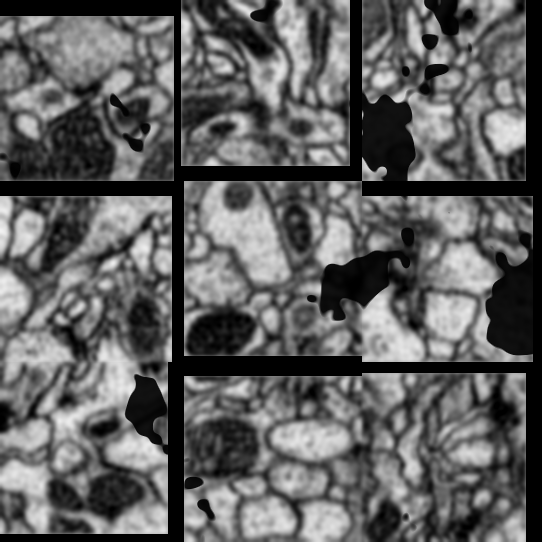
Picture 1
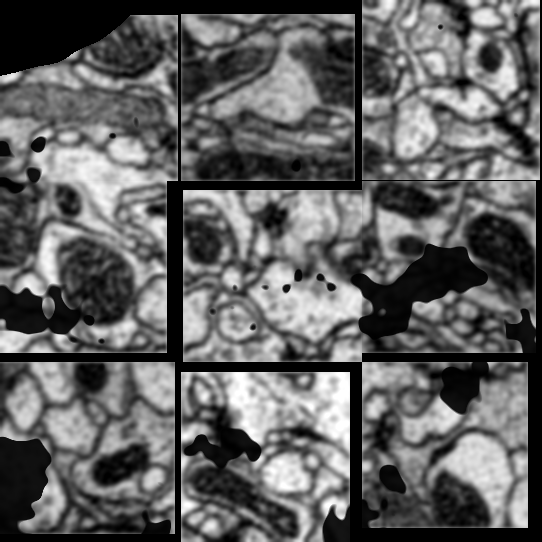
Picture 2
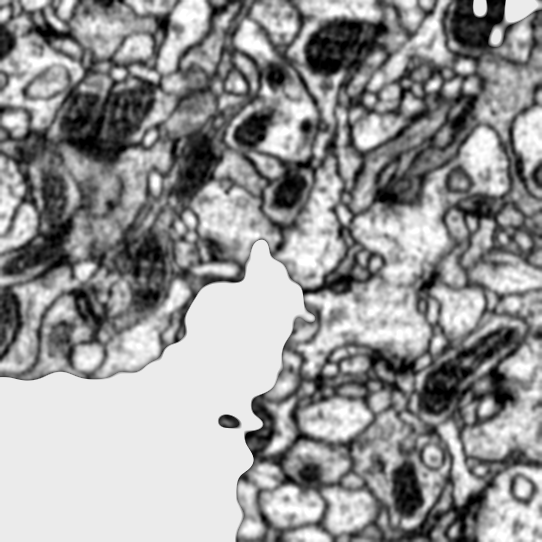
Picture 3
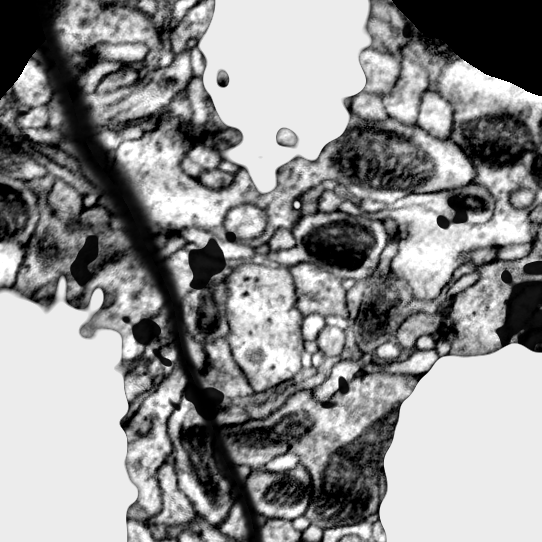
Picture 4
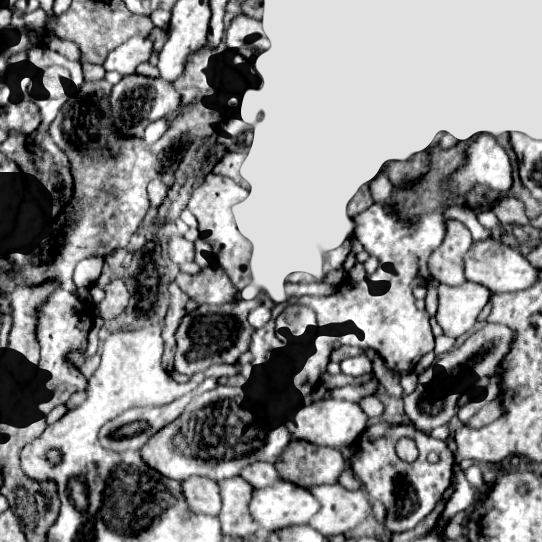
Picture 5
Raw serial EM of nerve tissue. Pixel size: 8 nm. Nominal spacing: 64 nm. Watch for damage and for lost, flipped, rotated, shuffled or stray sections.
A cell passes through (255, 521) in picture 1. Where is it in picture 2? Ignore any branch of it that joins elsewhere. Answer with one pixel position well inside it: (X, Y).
(54, 370)

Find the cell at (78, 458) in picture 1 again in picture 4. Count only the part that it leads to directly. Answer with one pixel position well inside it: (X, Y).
(522, 197)

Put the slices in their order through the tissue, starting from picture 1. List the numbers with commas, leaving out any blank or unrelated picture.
1, 4, 5, 3, 2

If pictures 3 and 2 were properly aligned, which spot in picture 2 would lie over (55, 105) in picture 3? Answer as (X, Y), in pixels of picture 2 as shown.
(342, 23)

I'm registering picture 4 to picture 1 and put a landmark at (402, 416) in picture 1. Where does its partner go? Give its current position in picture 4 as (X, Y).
(172, 94)

